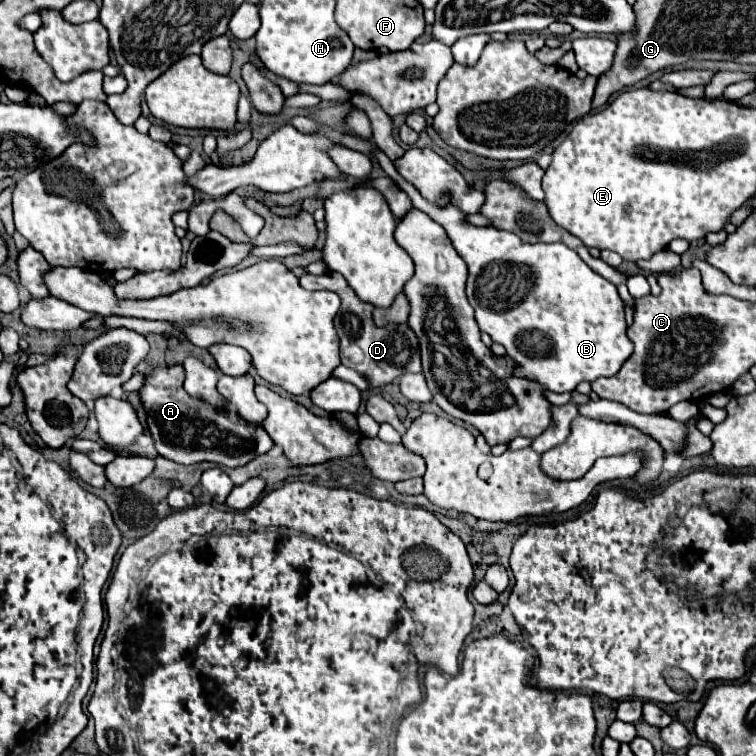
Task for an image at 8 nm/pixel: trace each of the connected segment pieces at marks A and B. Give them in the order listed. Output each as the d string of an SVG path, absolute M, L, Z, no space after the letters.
M175 363L171 367L155 367L147 371L145 383L139 389L139 397L147 415L147 427L161 457L181 465L209 461L225 467L241 467L273 447L273 441L263 427L245 421L227 405L213 407L201 397L187 395L183 381L183 365Z
M397 173L397 177L395 177L393 181L413 199L413 205L415 205L419 211L427 213L433 221L437 221L437 223L447 231L447 235L449 235L453 247L457 249L457 253L463 257L463 261L465 261L467 267L469 267L467 299L469 299L471 307L475 309L475 321L477 321L479 329L485 331L485 333L493 339L493 343L499 343L499 345L503 345L503 347L507 349L507 355L511 355L511 359L513 359L513 363L515 363L515 371L513 371L513 373L515 373L517 377L535 381L535 383L539 383L539 385L543 385L543 387L547 387L549 391L555 391L555 393L571 393L581 381L593 381L593 379L599 379L599 377L611 377L611 375L615 375L615 373L621 369L621 365L623 365L623 363L627 361L627 357L633 353L633 343L631 343L631 339L629 339L627 333L625 333L627 323L625 323L623 301L621 301L621 297L619 297L619 293L617 293L617 289L615 289L615 285L609 283L607 279L603 279L601 275L597 275L595 271L591 271L591 269L581 261L581 257L579 257L575 251L571 251L569 247L563 247L563 243L523 243L515 233L501 231L501 229L495 229L495 227L475 227L475 225L471 225L471 223L467 221L467 215L465 215L459 207L449 205L449 207L443 207L443 209L441 209L441 207L429 203L427 199L423 199L423 197L419 195L419 191L415 191L415 187L411 187L411 183L407 183L403 177L399 177L399 173Z

